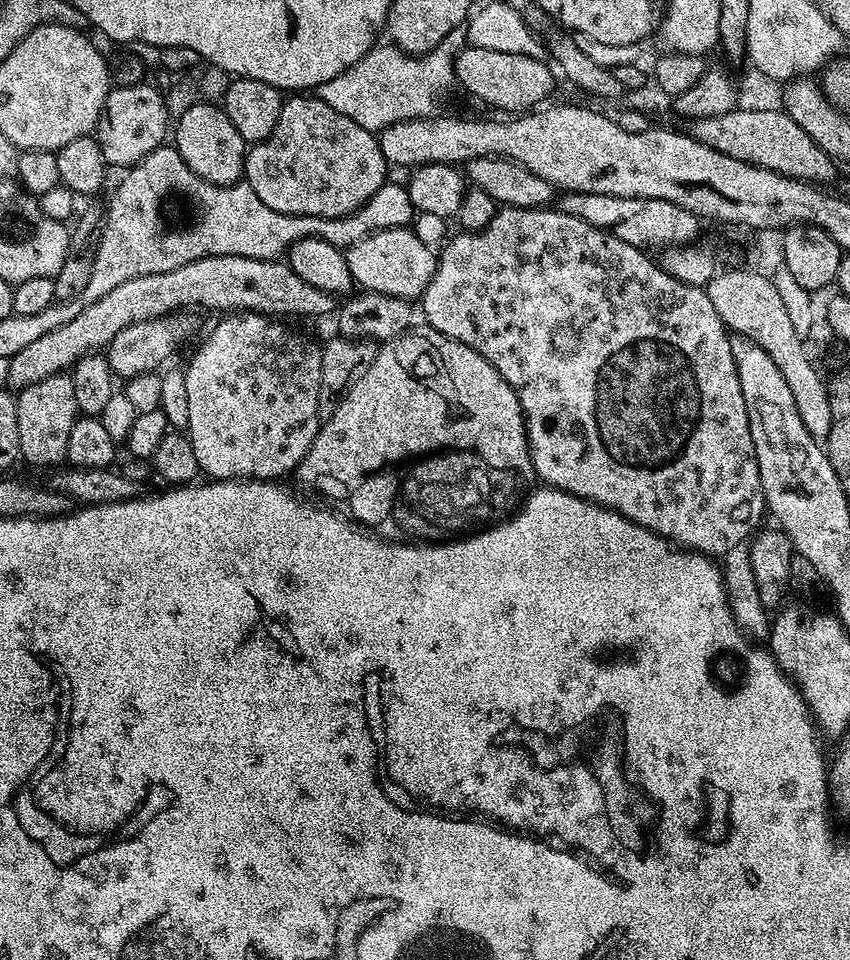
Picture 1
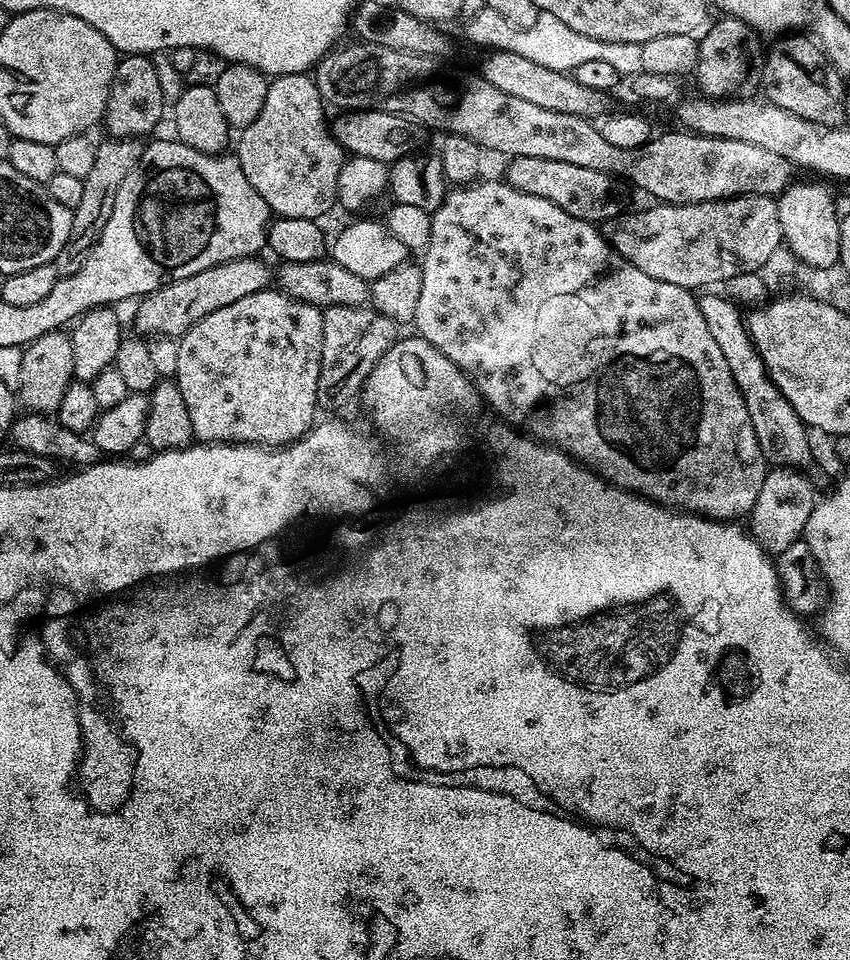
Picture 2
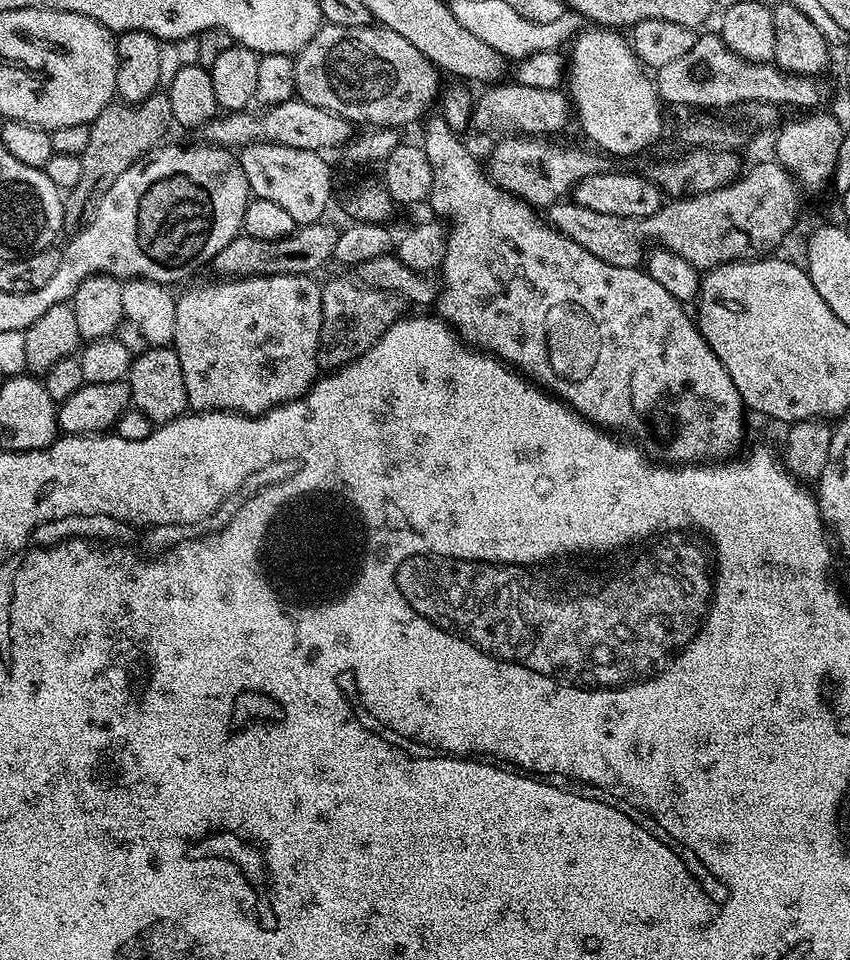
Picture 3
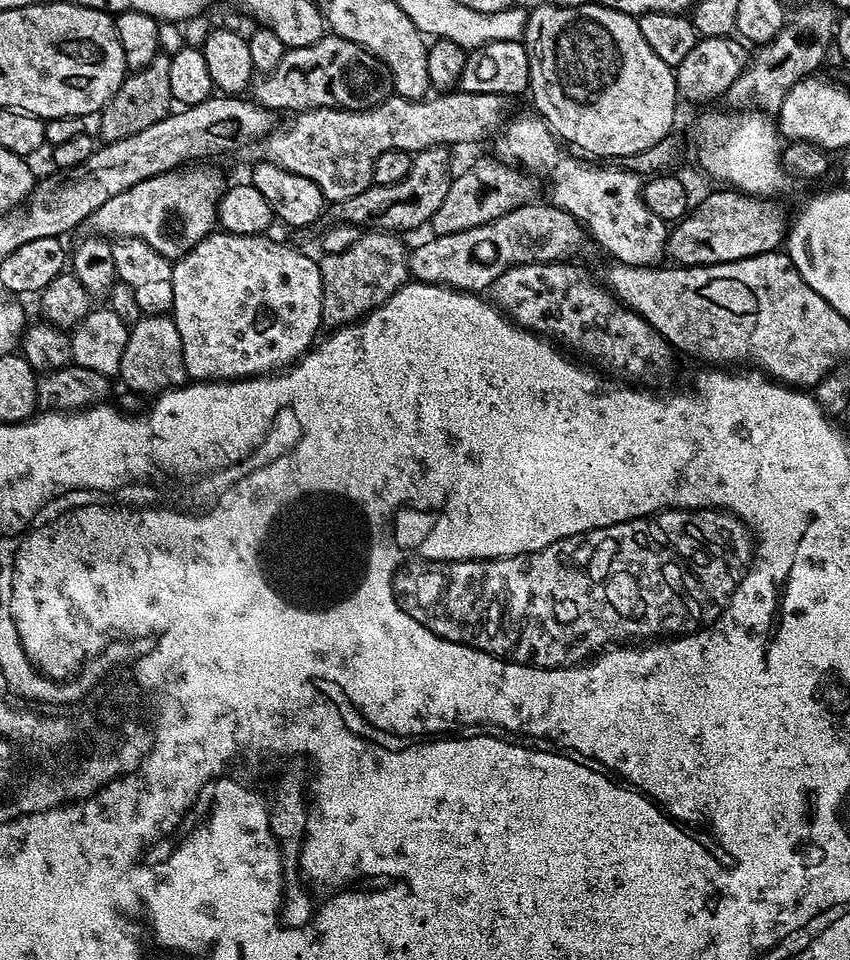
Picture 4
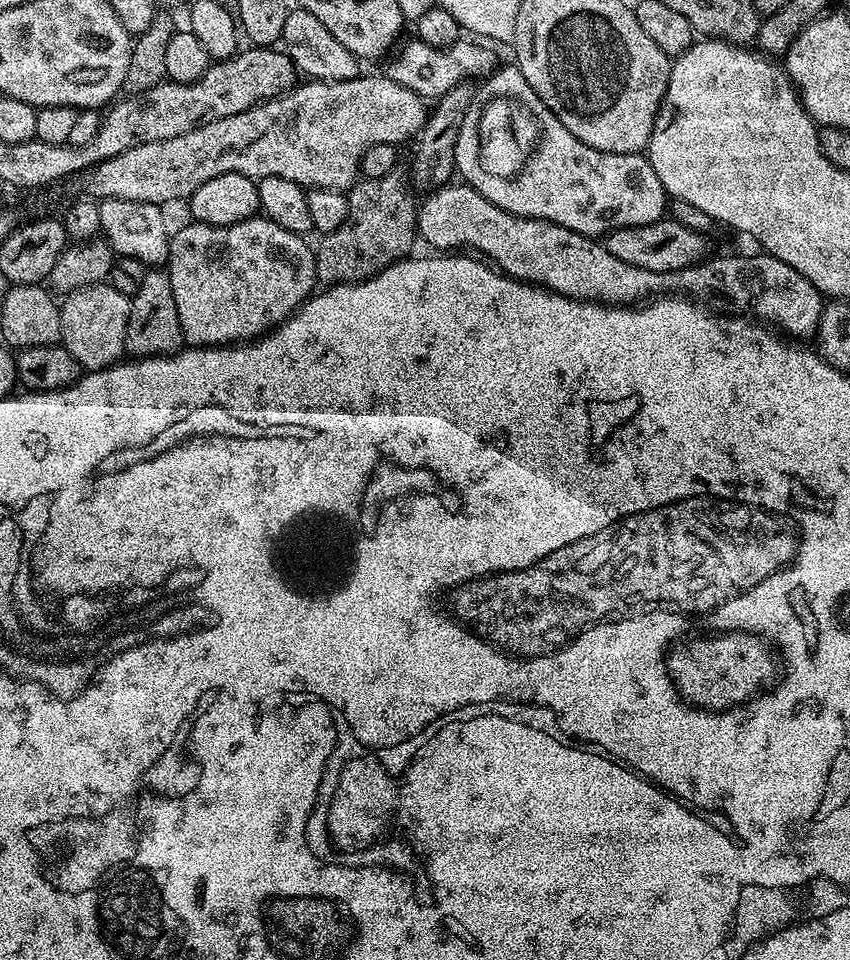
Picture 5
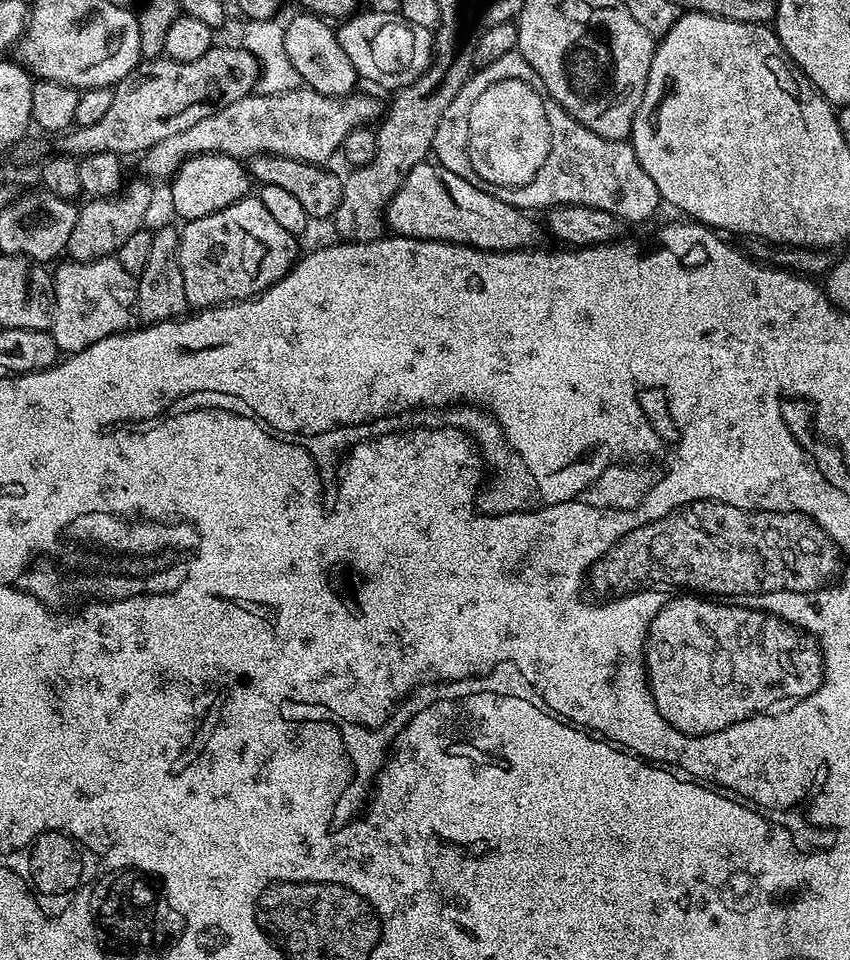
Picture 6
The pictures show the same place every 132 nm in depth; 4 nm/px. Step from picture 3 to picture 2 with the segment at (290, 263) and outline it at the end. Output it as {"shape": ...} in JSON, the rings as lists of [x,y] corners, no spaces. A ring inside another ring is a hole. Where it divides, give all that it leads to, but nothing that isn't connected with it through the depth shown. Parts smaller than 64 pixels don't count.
{"shape":[[[259,255],[243,256],[225,264],[210,266],[198,274],[190,274],[190,278],[172,280],[168,284],[163,284],[158,290],[149,292],[147,296],[139,297],[137,304],[140,305],[136,308],[137,330],[135,331],[148,338],[179,338],[183,336],[186,330],[190,330],[190,326],[194,326],[199,320],[206,318],[206,314],[214,314],[214,310],[222,310],[222,306],[230,306],[230,302],[239,302],[241,298],[250,298],[250,294],[258,294],[265,291],[271,285],[268,284],[271,280],[273,283],[274,268],[271,268],[266,261],[260,259]]]}

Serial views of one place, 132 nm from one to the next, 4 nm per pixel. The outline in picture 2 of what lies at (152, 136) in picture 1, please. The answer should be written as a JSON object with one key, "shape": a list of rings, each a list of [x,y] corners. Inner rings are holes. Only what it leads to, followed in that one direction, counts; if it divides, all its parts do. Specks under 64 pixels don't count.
{"shape":[[[124,54],[119,57],[117,66],[116,66],[116,73],[114,74],[114,78],[112,79],[112,85],[110,86],[110,90],[108,91],[108,101],[106,102],[106,110],[104,111],[104,119],[102,121],[103,127],[108,127],[113,137],[116,138],[144,138],[144,135],[147,132],[152,132],[155,130],[156,127],[160,124],[160,119],[165,119],[166,116],[166,108],[164,112],[164,84],[160,81],[160,72],[156,69],[156,64],[151,55],[148,54]]]}

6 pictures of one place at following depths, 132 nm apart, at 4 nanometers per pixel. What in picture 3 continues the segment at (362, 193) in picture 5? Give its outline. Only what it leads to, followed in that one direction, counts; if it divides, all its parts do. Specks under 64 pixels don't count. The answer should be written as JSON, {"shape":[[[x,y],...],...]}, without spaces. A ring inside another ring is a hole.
{"shape":[[[336,276],[333,280],[323,281],[322,294],[322,330],[320,331],[320,349],[316,363],[321,369],[335,370],[343,368],[351,360],[357,360],[366,350],[390,330],[406,312],[406,302],[398,294],[386,290],[374,290],[355,279],[347,280]]]}

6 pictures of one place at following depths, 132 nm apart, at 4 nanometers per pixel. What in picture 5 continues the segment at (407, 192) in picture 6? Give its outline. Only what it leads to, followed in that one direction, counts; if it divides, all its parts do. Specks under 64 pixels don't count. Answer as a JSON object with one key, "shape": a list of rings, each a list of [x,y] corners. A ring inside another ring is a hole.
{"shape":[[[449,182],[443,188],[429,191],[425,196],[428,197],[422,202],[419,201],[416,210],[416,230],[421,241],[425,240],[432,250],[471,250],[487,258],[499,271],[513,276],[515,280],[539,285],[551,292],[569,296],[572,300],[613,306],[636,306],[647,301],[653,294],[687,294],[697,301],[707,302],[736,314],[751,313],[757,321],[792,338],[817,335],[820,315],[826,303],[825,297],[806,277],[798,274],[794,266],[773,256],[720,256],[717,260],[709,259],[695,266],[680,268],[676,272],[651,272],[642,270],[642,266],[630,266],[630,262],[621,262],[614,258],[614,254],[607,252],[599,239],[583,236],[574,230],[566,230],[566,226],[558,226],[549,220],[532,220],[529,216],[510,214],[482,194],[478,194],[469,184]]]}

